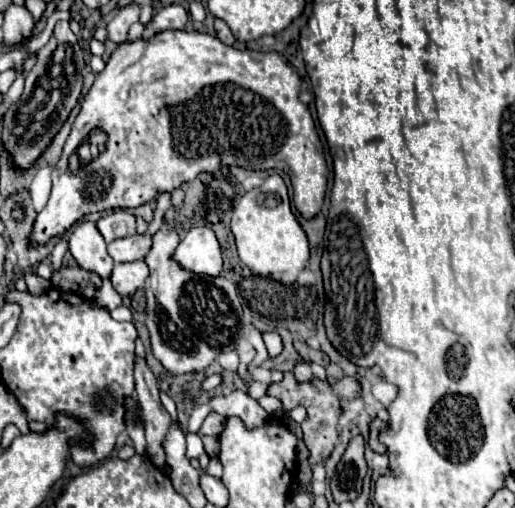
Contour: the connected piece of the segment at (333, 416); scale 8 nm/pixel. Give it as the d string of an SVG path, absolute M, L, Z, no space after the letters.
M287 372L285 378L283 378L283 382L269 386L267 394L281 398L285 410L291 410L295 406L305 406L307 408L307 420L301 426L303 426L303 434L305 434L305 444L307 444L307 448L311 452L309 460L311 460L311 464L315 464L317 458L323 452L329 454L335 448L335 444L337 444L337 418L339 418L337 412L341 408L341 398L345 398L345 396L357 398L359 392L361 392L361 386L359 386L359 382L355 378L343 378L343 380L331 382L331 384L315 378L313 384L311 382L297 384L295 376L291 372Z

